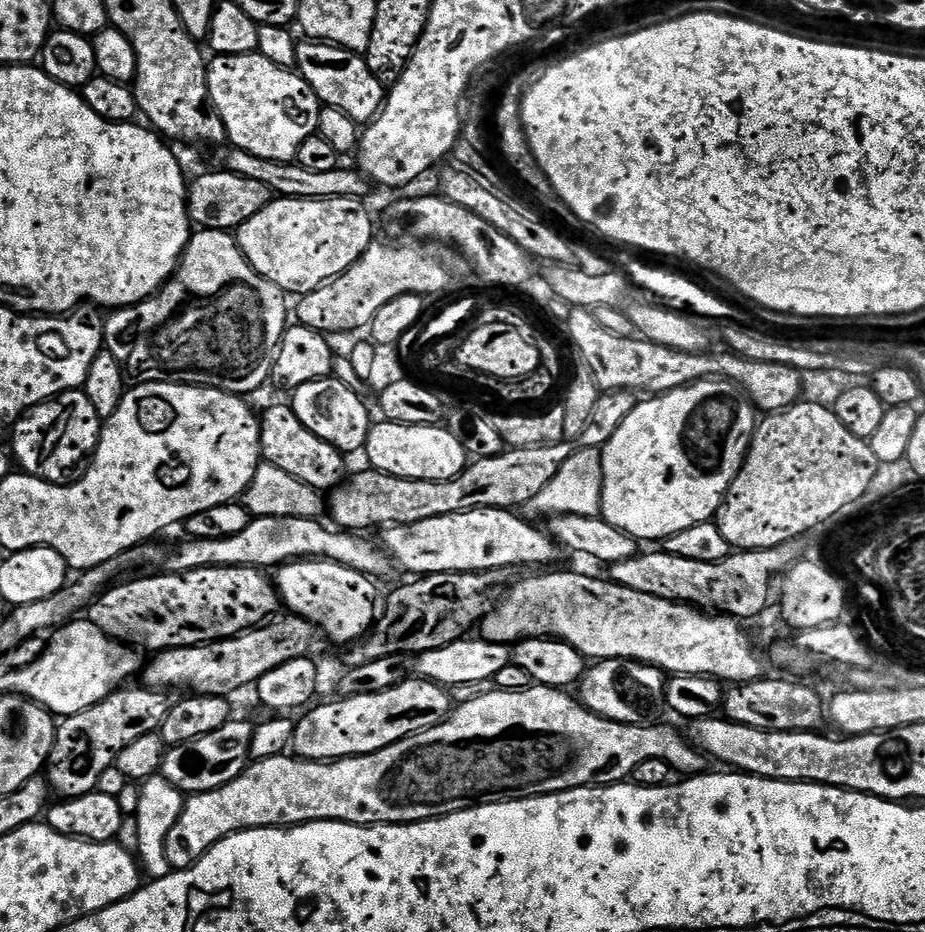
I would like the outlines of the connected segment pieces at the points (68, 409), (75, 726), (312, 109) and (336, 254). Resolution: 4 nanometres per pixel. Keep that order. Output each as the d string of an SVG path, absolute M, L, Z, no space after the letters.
M83 390L64 392L35 404L15 421L11 455L29 476L37 476L51 484L73 484L86 474L88 463L100 441L102 417Z
M125 686L119 690L113 690L101 704L90 706L73 716L63 717L57 723L54 746L46 765L46 779L51 791L55 795L57 792L57 797L71 798L96 791L98 778L102 778L105 770L114 767L118 754L122 754L122 750L126 750L126 746L130 746L130 742L134 742L137 738L146 738L146 734L151 732L159 733L162 722L166 722L166 716L172 709L173 697L168 697L169 693L162 688L132 687Z
M259 51L241 56L216 56L213 61L208 64L208 99L222 118L231 147L246 150L258 158L295 161L298 146L302 146L306 138L317 135L322 107L314 90L301 78L299 71L274 66L274 62L260 55Z
M273 198L254 218L242 222L240 228L235 229L236 244L242 254L250 262L250 266L262 278L274 282L274 286L281 288L285 294L294 294L299 298L318 290L327 280L341 276L372 243L372 216L364 205L363 199L334 198L333 200L289 200L287 198Z

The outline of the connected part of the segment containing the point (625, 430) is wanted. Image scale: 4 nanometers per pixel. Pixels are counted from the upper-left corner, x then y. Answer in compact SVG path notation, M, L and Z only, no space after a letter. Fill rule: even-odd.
M713 378L710 380L699 380L693 384L688 384L684 388L675 388L669 392L661 392L651 398L644 398L637 403L634 410L614 430L614 438L605 444L602 449L602 474L604 475L604 485L602 486L602 498L600 499L600 516L626 535L632 536L639 542L645 540L656 540L662 542L668 536L678 534L678 530L690 530L690 526L709 523L720 511L720 503L724 501L724 495L730 490L734 478L740 472L744 464L744 459L748 453L748 447L752 444L752 435L756 433L758 423L758 409L751 400L748 399L743 388L739 384L733 384L731 380L723 378Z

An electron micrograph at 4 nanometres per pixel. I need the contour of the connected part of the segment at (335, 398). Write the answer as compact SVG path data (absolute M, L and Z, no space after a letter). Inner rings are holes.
M329 378L306 382L306 386L291 389L290 403L294 414L298 414L298 422L310 430L310 434L318 434L322 442L330 442L339 452L363 453L368 446L368 435L374 423L374 417L368 413L361 393L357 389L346 386L342 381Z

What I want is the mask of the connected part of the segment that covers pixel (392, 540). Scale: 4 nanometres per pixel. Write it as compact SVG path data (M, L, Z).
M479 508L478 510L470 510L462 514L442 514L442 518L426 518L426 522L414 522L413 524L394 524L383 529L384 541L382 547L397 565L400 564L408 572L413 572L413 577L419 578L429 576L430 574L442 574L443 572L495 572L497 570L505 570L504 568L516 568L519 564L544 564L540 566L556 566L560 560L562 547L559 541L553 539L547 531L535 528L532 524L527 524L515 511L506 508Z

